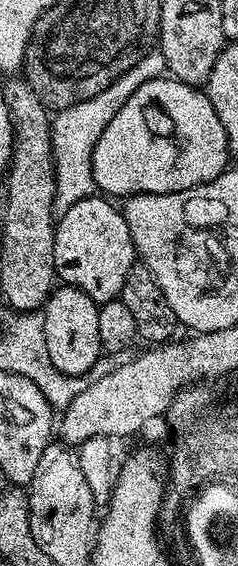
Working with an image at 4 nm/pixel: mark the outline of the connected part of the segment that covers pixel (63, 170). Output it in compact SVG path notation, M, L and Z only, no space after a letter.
M148 52L144 58L137 60L129 72L117 76L113 84L109 84L97 96L89 100L81 100L81 104L73 104L69 108L58 111L51 119L51 154L55 157L55 204L60 211L69 209L77 200L85 200L96 193L93 180L93 150L97 148L97 140L101 140L101 132L113 120L113 116L145 84L154 78L164 77L167 65L165 56L158 52Z

